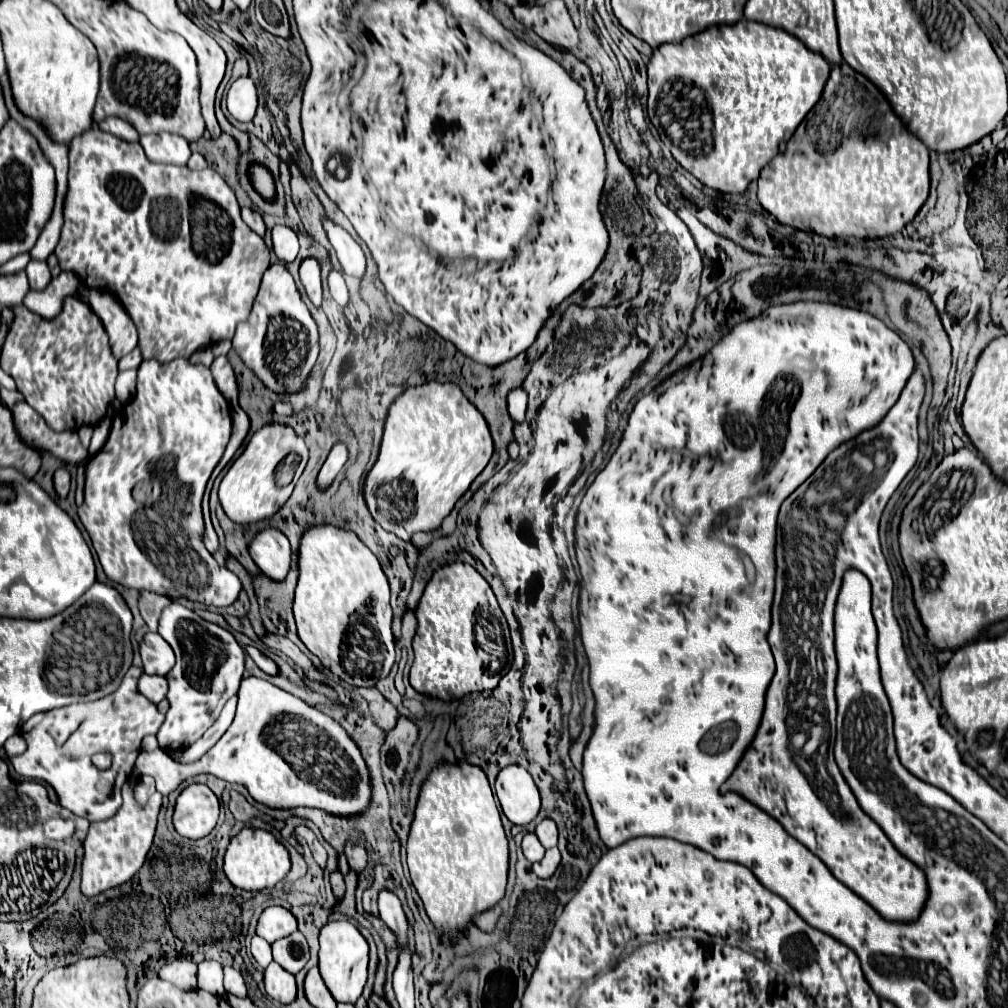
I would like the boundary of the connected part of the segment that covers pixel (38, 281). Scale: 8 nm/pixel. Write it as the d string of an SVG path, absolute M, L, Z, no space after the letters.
M31 260L29 266L25 268L25 272L27 272L27 278L29 278L31 290L43 290L43 288L47 288L47 284L51 282L51 274L49 274L47 262Z

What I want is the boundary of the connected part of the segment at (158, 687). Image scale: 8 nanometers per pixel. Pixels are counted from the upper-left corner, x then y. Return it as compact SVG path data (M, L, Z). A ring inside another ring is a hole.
M143 674L139 678L139 692L149 698L151 702L161 702L167 694L167 680L163 676L149 676L149 674Z

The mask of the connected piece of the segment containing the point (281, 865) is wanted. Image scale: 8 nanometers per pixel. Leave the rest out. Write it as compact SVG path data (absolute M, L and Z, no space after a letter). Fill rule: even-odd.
M243 828L229 842L223 870L227 878L231 880L231 884L237 888L265 890L265 888L273 888L279 880L287 876L287 872L291 870L291 862L289 862L289 852L285 850L285 846L271 832L261 830L261 828Z

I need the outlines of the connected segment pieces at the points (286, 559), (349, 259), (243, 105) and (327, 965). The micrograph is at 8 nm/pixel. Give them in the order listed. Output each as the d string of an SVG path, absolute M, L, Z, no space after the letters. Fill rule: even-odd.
M275 528L261 530L253 538L249 554L259 570L271 580L283 580L287 576L291 564L291 546L283 532Z
M323 214L321 222L325 226L325 232L327 232L327 238L329 238L331 246L337 252L337 258L343 266L343 272L361 278L363 272L365 272L365 256L363 256L361 246L353 240L353 236L345 228L335 224L329 216Z
M237 78L227 92L227 110L239 122L251 122L257 108L257 92L253 80Z
M347 920L329 922L321 928L321 950L319 950L319 970L337 1002L355 1004L367 984L367 962L369 962L369 944L363 934Z

